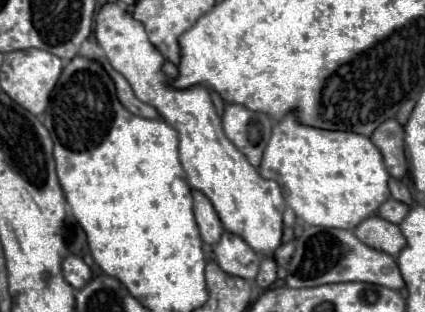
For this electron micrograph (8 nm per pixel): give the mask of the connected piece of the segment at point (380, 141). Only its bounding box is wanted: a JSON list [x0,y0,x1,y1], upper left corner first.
[371,119,407,179]

